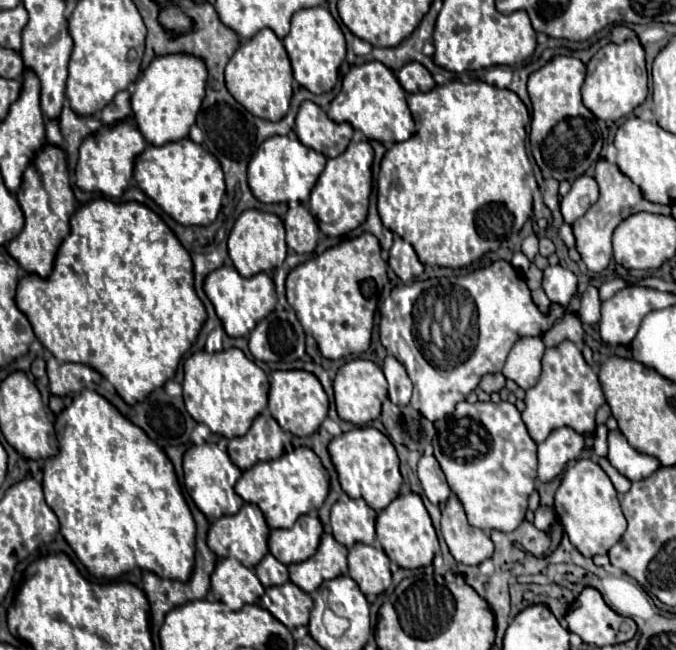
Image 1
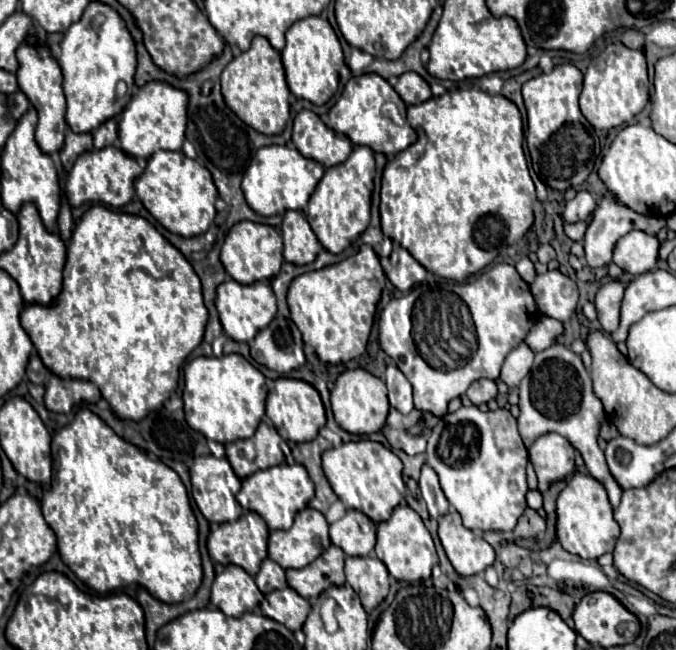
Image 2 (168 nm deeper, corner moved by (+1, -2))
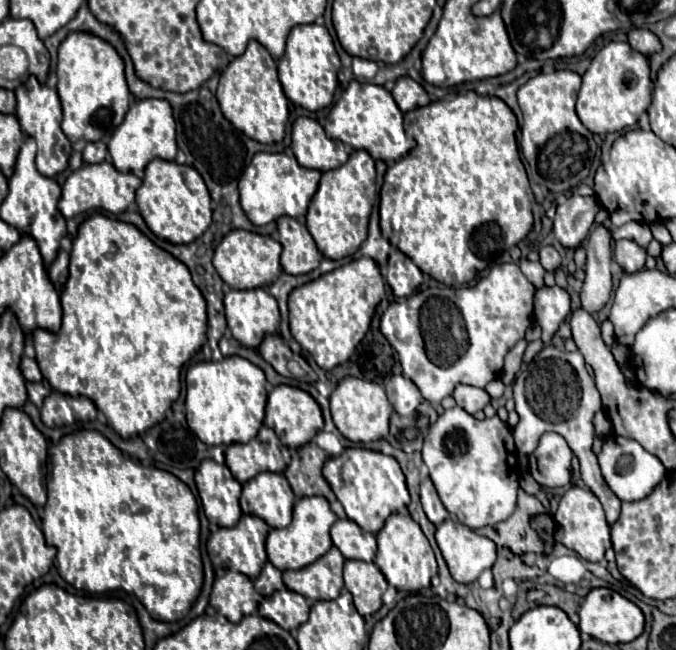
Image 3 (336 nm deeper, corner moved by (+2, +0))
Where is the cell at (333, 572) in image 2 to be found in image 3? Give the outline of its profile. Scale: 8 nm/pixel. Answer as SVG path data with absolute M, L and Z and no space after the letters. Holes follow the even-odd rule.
M332 547L316 563L298 571L284 571L282 577L290 591L296 591L306 599L336 599L344 585L342 567L344 557Z

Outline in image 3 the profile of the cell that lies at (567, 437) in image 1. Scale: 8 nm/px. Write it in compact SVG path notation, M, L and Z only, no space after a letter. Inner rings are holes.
M544 433L540 437L536 451L530 455L530 473L542 487L548 489L566 487L570 483L570 461L572 461L572 449L568 447L568 443L558 433Z

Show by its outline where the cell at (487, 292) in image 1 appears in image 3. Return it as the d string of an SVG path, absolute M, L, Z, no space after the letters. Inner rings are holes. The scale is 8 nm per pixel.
M502 263L494 265L492 271L482 277L474 287L424 287L420 293L410 295L402 303L392 303L382 315L380 329L388 343L396 349L404 375L408 375L416 383L426 401L440 403L454 391L458 383L486 387L492 379L500 377L506 353L520 339L524 339L526 329L534 321L534 293L534 285L524 277L516 263Z

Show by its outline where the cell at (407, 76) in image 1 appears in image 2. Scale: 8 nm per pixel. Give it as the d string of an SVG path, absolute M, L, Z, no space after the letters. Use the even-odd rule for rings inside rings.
M407 71L407 73L399 75L399 81L395 85L395 91L399 93L399 97L407 105L423 103L423 101L427 101L427 99L433 97L427 81L419 73L415 73L415 71Z

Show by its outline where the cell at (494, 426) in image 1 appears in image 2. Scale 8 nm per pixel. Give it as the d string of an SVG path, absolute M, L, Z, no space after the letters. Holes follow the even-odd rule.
M461 407L455 413L445 415L433 427L431 439L427 441L427 463L437 471L441 487L449 503L459 511L463 525L471 531L511 531L523 511L527 509L527 475L525 467L529 463L527 447L517 431L517 419L507 409L479 411L479 407Z

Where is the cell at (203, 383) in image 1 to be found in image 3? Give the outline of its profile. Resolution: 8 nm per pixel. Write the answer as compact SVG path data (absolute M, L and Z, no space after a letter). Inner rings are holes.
M224 357L222 361L204 361L196 363L186 373L186 421L188 427L198 435L206 445L230 445L230 443L246 443L256 437L265 417L266 402L262 402L262 394L267 394L266 375L254 363L242 357Z

